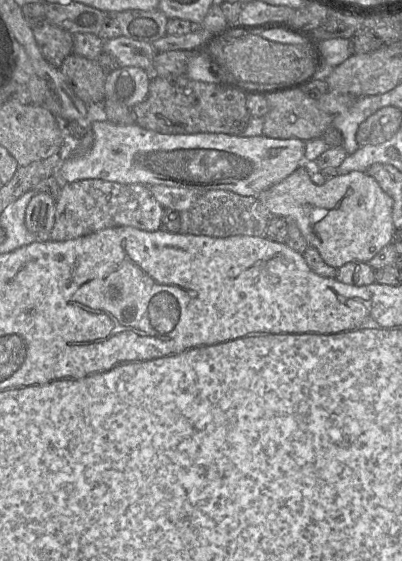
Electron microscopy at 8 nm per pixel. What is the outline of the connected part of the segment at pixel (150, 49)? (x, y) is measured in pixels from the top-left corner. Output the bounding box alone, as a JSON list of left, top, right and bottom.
[103,35,158,71]

